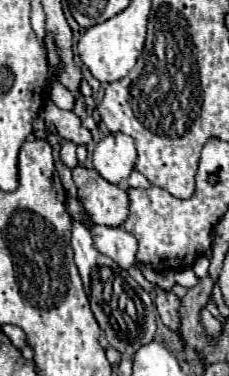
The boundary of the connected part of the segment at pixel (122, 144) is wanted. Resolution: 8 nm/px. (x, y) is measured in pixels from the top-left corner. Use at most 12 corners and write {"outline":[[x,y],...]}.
{"outline":[[111,133],[93,151],[95,171],[121,183],[137,161],[133,137]]}

